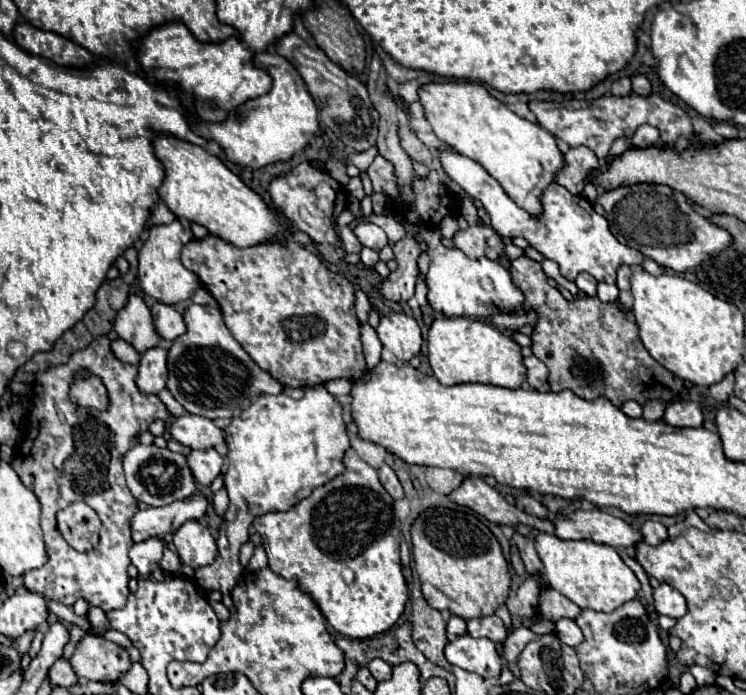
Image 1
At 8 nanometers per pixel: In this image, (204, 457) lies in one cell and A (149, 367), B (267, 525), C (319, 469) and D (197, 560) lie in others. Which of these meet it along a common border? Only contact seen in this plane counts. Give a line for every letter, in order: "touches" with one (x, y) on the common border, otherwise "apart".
A: apart
B: apart
C: touches (224, 465)
D: apart

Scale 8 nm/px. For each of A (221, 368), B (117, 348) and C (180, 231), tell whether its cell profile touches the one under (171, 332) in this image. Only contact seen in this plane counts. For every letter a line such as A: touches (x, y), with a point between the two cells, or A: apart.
A: touches (185, 328)
B: apart
C: touches (165, 303)

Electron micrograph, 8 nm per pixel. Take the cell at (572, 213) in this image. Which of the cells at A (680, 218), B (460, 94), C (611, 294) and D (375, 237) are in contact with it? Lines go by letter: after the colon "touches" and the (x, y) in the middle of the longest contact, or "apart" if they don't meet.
A: touches (612, 232)
B: touches (504, 189)
C: touches (606, 283)
D: apart

